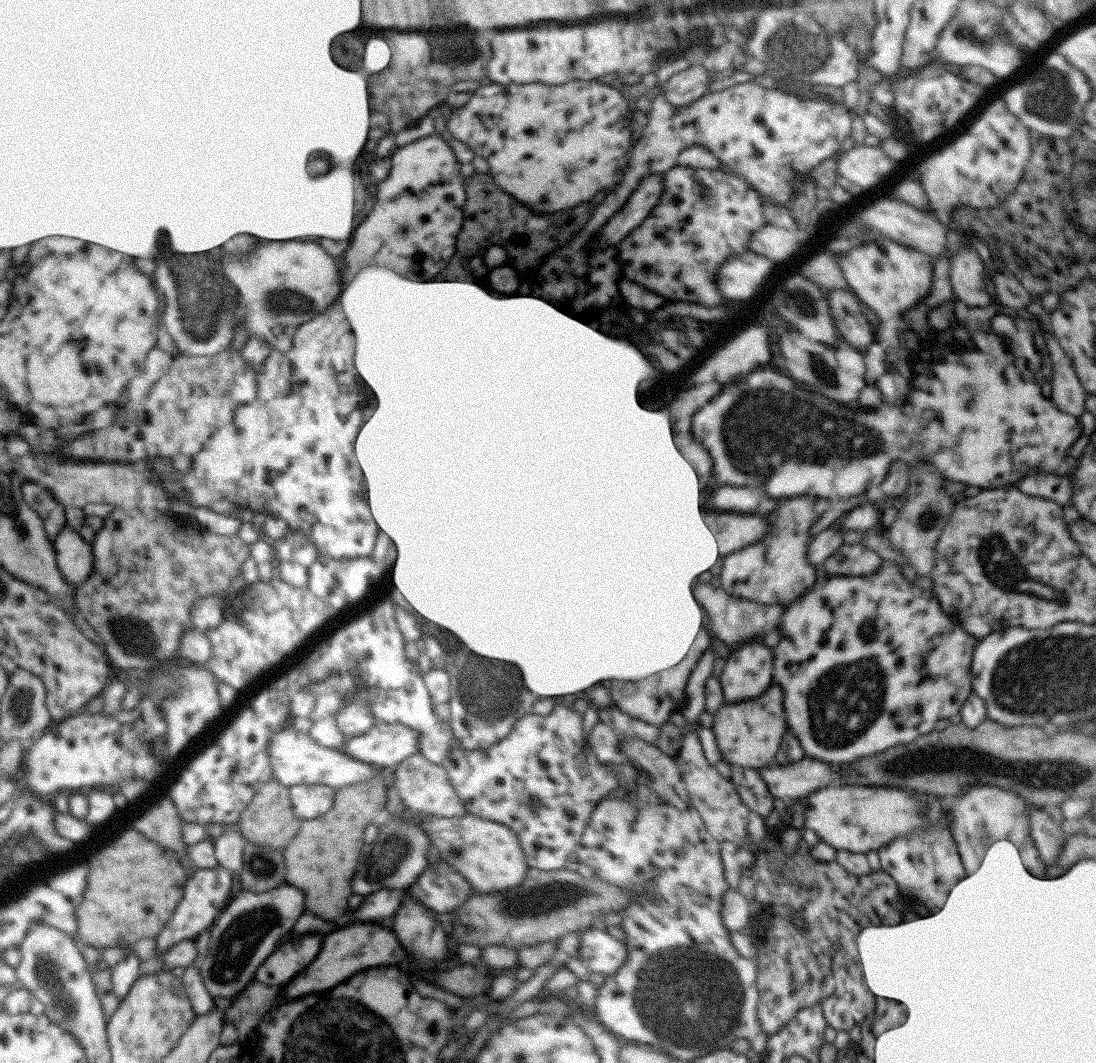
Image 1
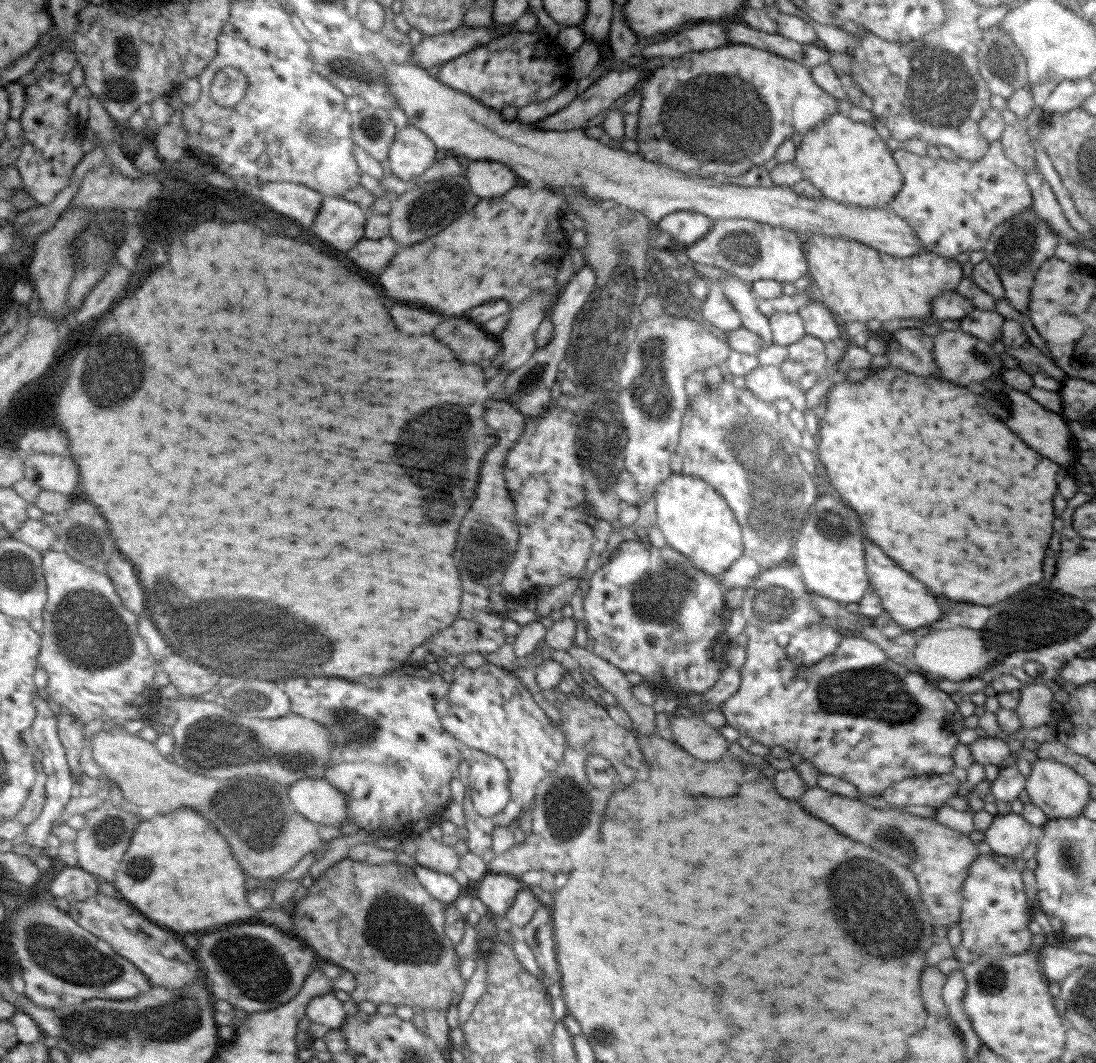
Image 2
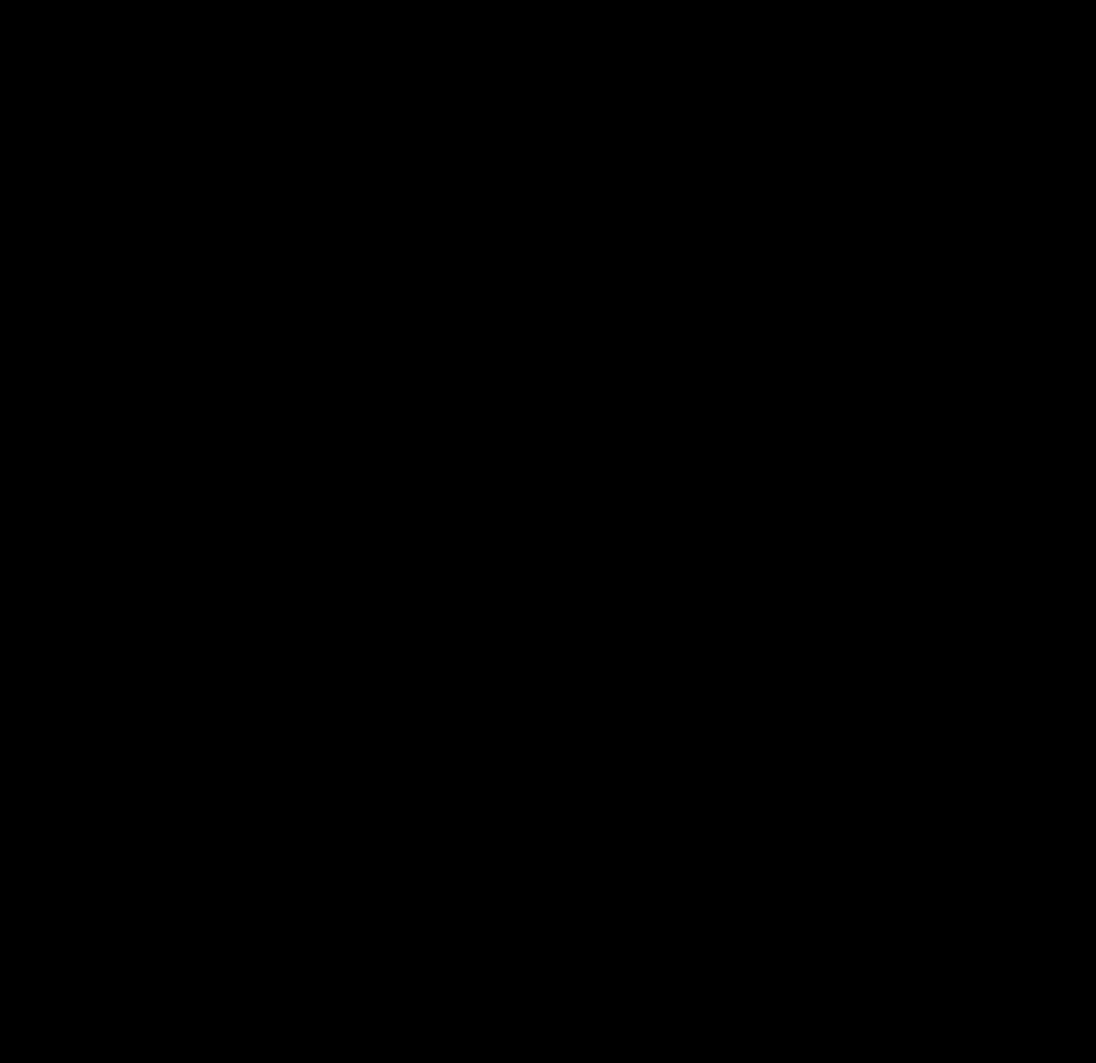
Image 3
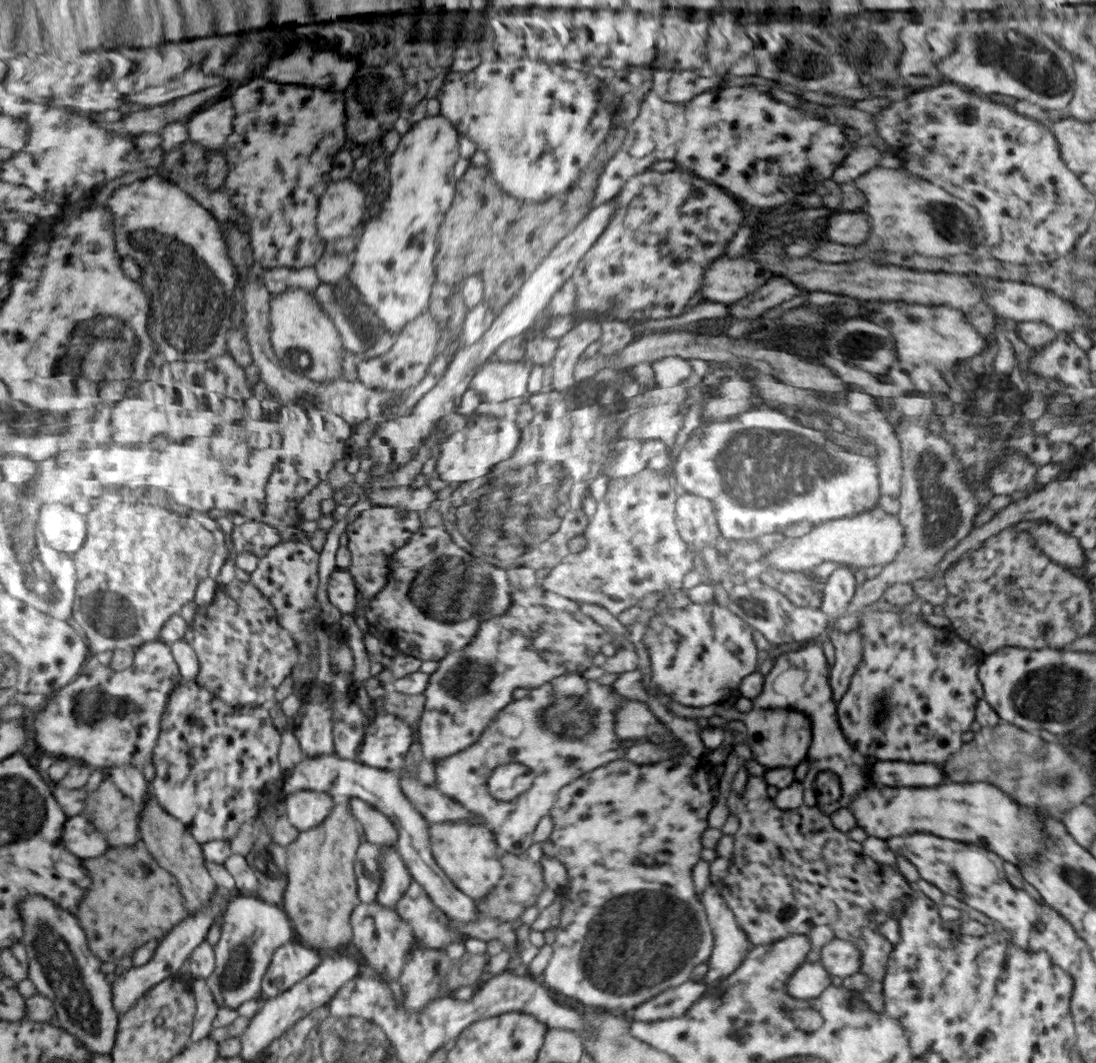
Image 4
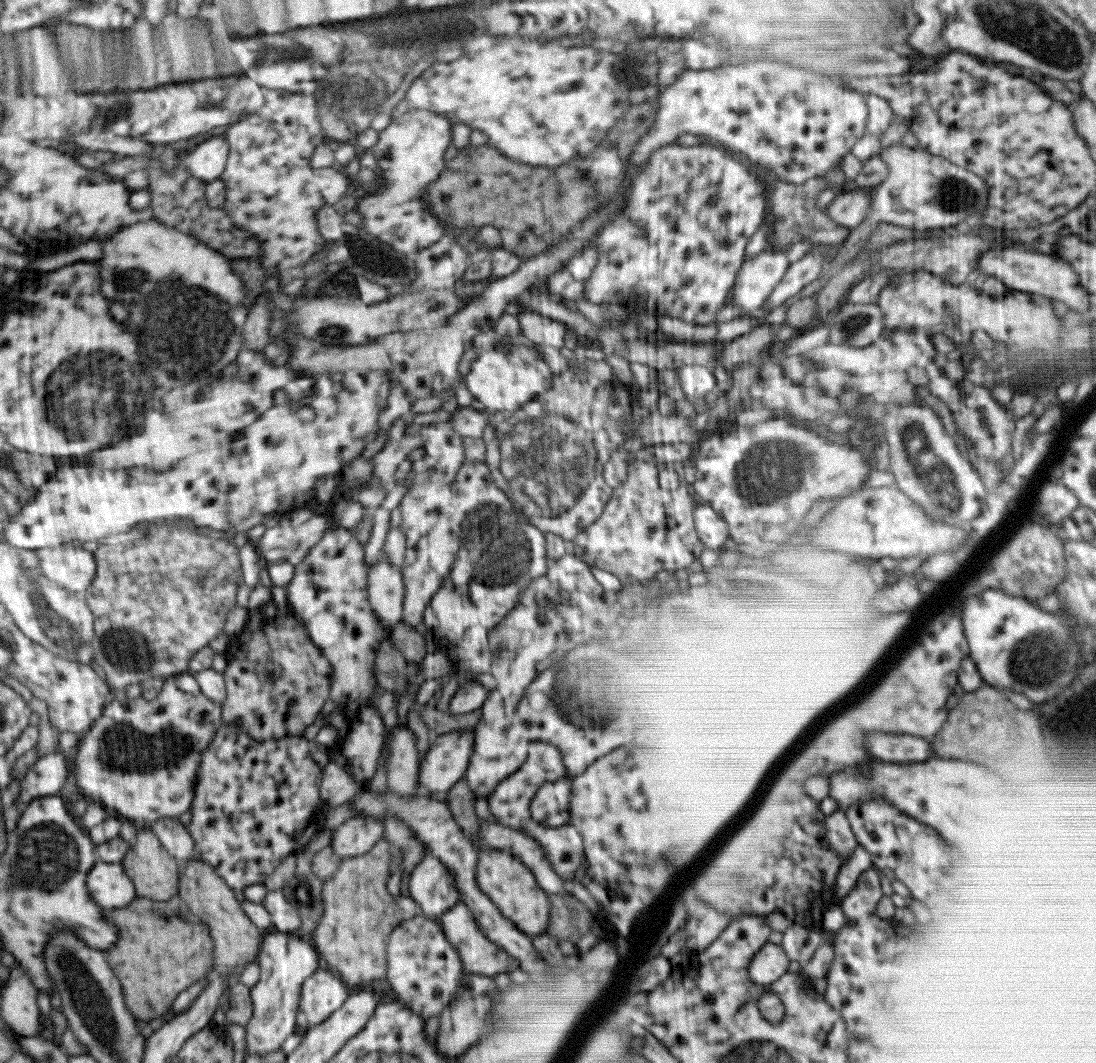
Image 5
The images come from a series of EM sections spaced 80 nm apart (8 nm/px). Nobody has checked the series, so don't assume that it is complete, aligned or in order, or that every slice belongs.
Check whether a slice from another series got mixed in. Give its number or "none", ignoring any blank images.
2

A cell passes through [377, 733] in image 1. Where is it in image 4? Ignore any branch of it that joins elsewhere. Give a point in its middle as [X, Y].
[387, 740]

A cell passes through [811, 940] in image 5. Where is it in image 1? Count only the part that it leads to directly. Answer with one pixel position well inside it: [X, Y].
[837, 1012]

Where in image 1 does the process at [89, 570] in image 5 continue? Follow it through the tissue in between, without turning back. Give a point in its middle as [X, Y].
[76, 558]

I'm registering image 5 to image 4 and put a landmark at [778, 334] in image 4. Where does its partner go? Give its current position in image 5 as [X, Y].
[786, 333]

